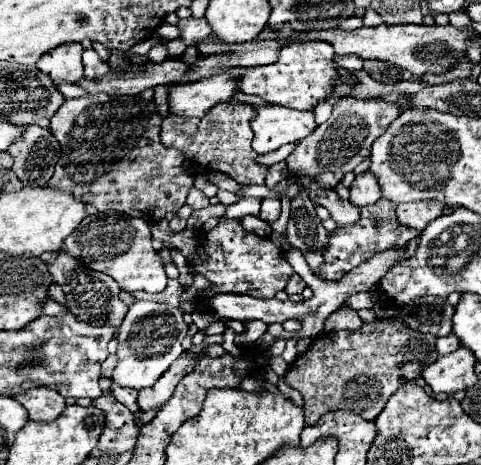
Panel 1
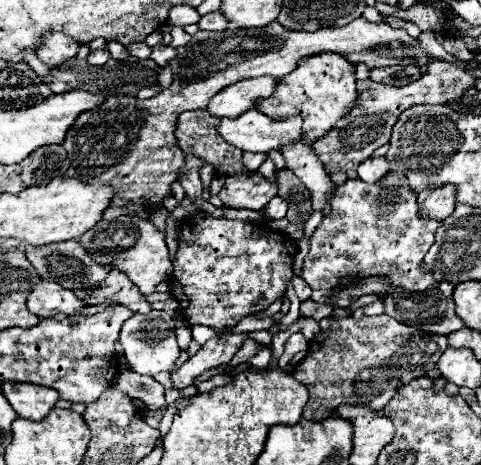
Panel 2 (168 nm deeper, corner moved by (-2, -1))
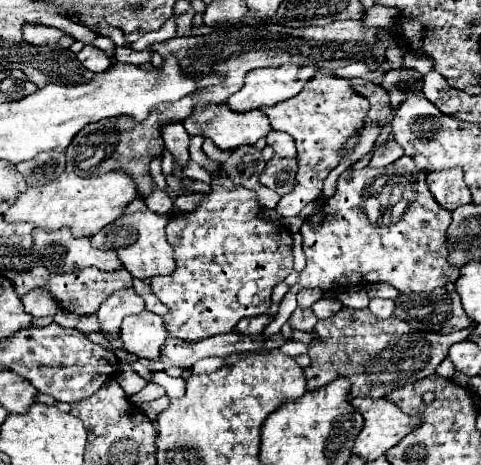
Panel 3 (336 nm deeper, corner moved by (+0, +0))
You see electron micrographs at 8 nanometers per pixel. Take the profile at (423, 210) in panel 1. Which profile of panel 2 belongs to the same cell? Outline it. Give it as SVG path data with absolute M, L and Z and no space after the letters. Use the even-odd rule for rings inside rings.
M438 187L438 189L428 189L418 195L418 207L424 217L442 221L452 215L456 197L454 197L454 187Z

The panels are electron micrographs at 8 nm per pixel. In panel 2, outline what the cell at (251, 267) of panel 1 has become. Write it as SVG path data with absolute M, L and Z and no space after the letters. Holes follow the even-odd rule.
M196 213L180 223L178 251L170 279L172 295L190 325L202 323L214 329L234 327L240 319L266 309L286 293L295 254L295 241L282 231Z

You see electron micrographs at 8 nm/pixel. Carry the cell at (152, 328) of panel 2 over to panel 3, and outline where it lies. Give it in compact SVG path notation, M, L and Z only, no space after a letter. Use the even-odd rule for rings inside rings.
M144 310L136 316L126 316L120 326L120 338L130 354L146 360L158 360L166 340L166 328L158 314Z

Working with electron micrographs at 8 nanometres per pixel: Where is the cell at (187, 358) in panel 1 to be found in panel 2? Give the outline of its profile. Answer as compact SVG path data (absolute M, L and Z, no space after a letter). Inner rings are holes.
M222 333L220 337L206 341L194 357L188 357L174 373L170 373L172 385L178 389L186 389L192 385L194 377L204 373L206 369L228 363L234 357L234 353L240 349L244 339L246 339L244 333L240 333L240 335Z

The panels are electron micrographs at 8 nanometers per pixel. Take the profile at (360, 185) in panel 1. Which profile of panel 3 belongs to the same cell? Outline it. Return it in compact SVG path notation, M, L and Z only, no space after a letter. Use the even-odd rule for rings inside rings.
M394 138L384 140L382 144L376 144L372 150L372 162L370 168L380 168L380 166L388 166L394 160L398 160L400 156L404 156L402 146L398 146L398 142L394 142Z

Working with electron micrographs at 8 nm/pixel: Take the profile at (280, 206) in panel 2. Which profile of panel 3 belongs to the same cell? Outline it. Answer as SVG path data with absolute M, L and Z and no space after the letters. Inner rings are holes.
M318 72L298 96L278 102L276 106L262 108L262 112L270 120L272 130L288 132L294 138L298 150L296 186L294 190L284 195L280 204L276 206L276 212L280 216L298 216L306 204L318 200L326 176L342 160L342 150L346 142L364 128L368 108L370 108L368 100L350 88L350 80L334 78L326 72Z

